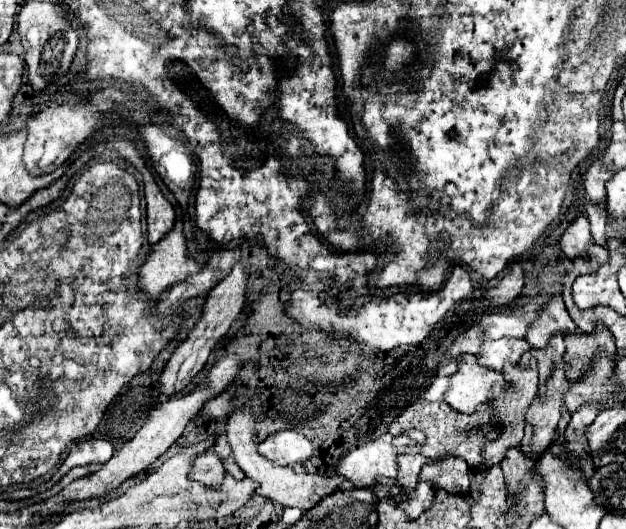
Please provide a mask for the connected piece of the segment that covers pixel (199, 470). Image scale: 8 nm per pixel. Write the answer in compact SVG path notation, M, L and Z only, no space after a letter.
M206 451L206 453L200 453L196 457L196 463L194 463L190 475L192 475L194 481L202 483L204 487L216 489L224 481L226 471L224 471L222 461L218 459L218 455L214 451Z

